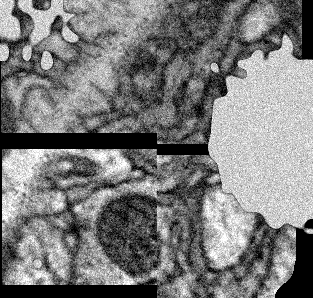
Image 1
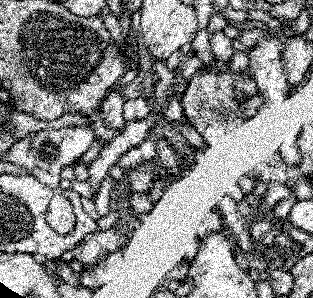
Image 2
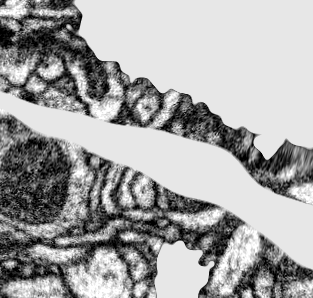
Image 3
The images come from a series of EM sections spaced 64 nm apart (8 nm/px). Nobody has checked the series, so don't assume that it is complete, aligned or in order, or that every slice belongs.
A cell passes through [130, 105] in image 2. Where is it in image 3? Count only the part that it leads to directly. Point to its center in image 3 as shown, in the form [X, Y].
[143, 187]

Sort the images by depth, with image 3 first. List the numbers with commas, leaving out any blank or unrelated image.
3, 1, 2

